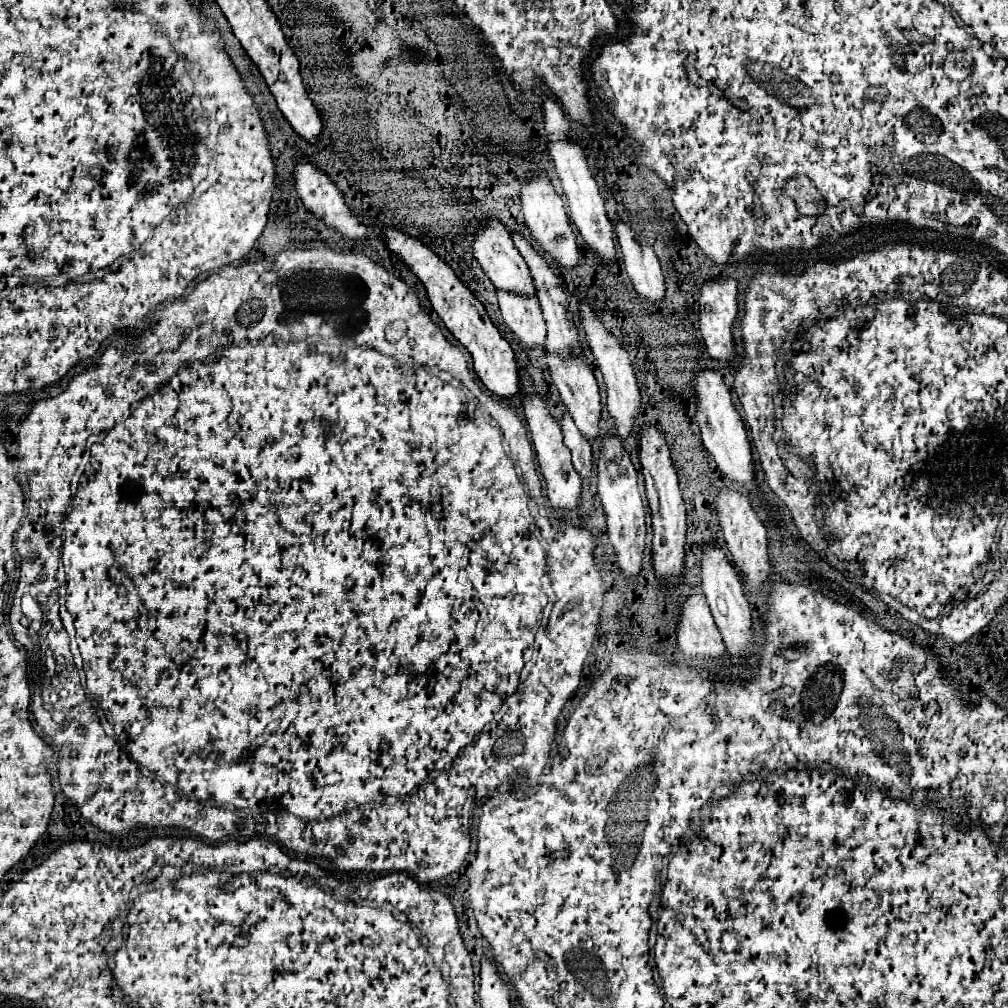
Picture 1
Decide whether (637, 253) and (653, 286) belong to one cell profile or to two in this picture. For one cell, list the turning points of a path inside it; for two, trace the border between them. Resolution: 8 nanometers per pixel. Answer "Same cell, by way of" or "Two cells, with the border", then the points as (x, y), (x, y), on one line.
Same cell, by way of (642, 271)

